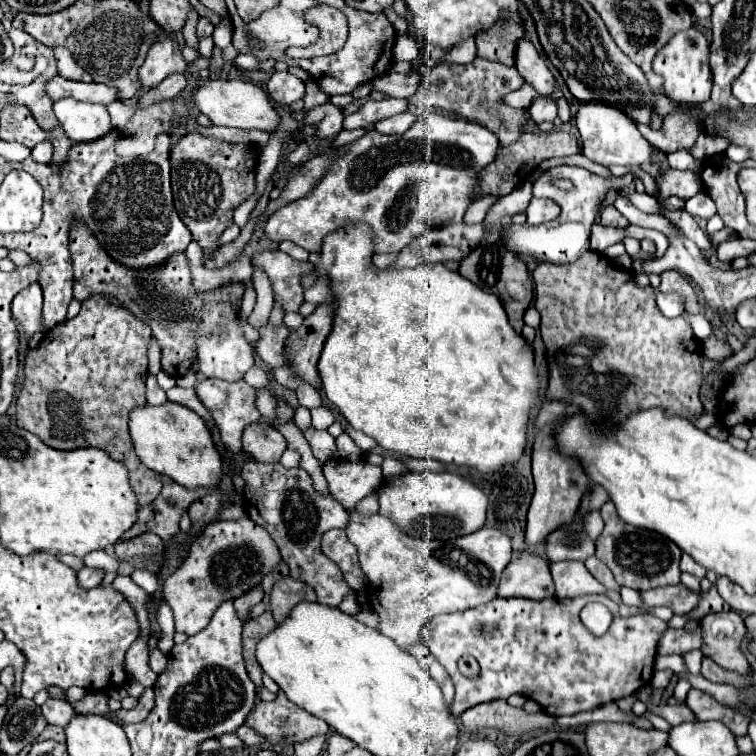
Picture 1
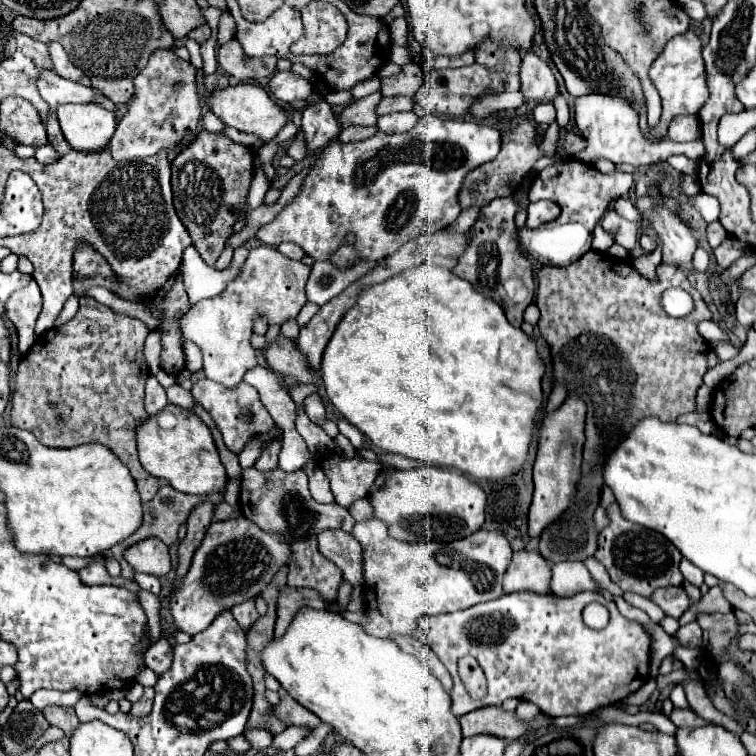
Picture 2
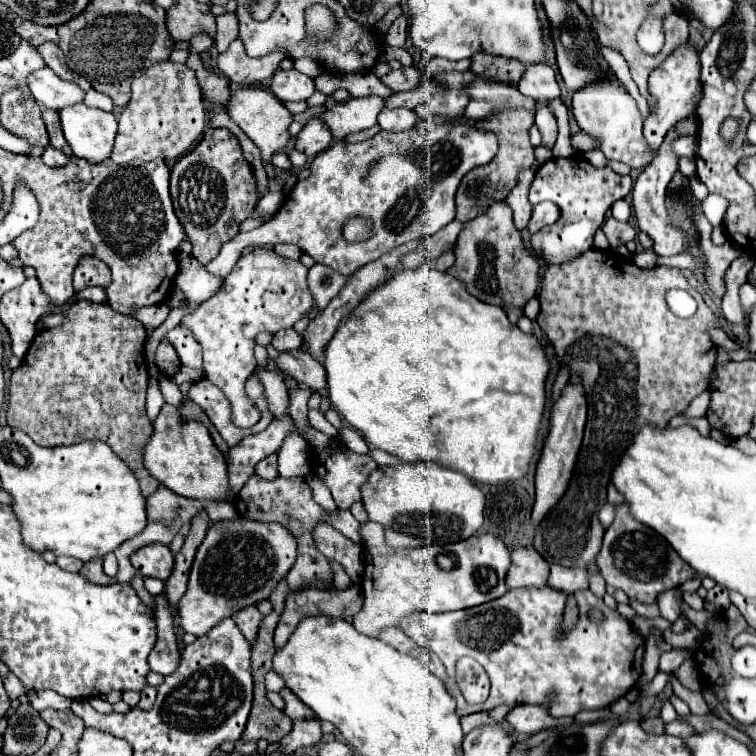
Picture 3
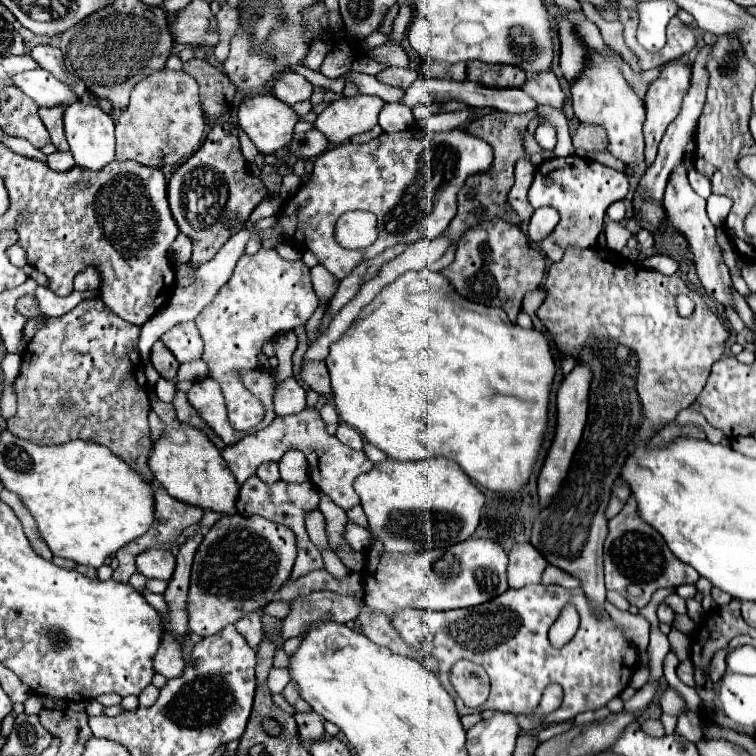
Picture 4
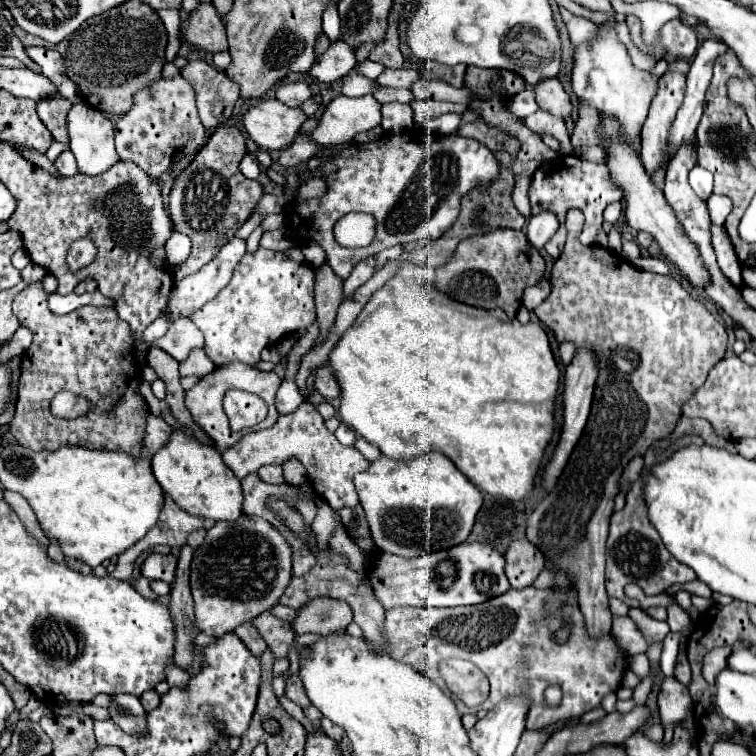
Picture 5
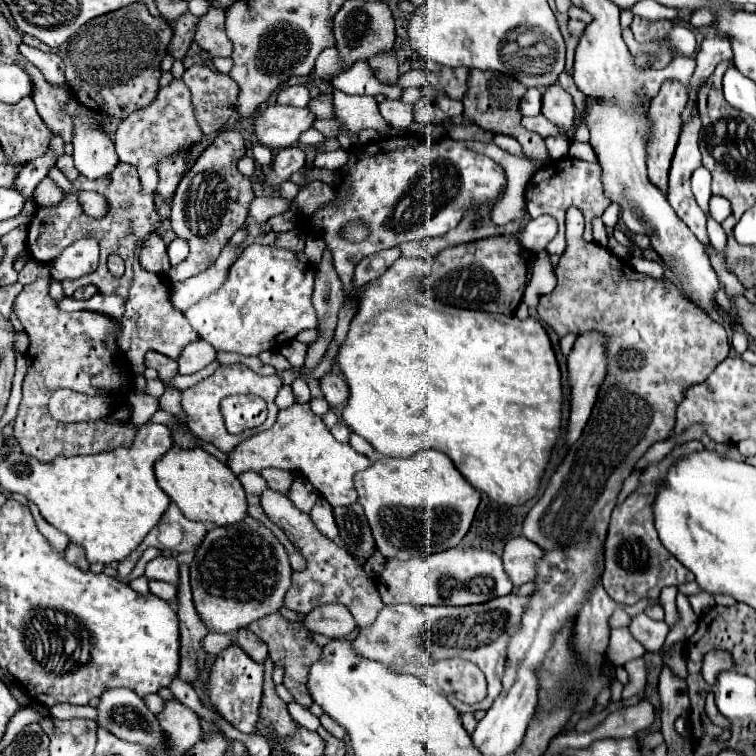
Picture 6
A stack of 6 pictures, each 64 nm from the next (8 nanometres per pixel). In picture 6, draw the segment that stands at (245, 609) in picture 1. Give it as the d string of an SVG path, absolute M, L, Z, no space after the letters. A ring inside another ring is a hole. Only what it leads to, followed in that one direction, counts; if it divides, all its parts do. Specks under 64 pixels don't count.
M246 628L236 634L236 644L258 664L264 664L264 660L268 658L266 644L254 632L248 632Z

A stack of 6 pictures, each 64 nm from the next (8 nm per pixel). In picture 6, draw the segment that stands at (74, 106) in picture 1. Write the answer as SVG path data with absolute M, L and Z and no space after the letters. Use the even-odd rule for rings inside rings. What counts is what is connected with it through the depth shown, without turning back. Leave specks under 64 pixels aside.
M80 106L80 110L76 112L74 116L74 164L78 168L78 172L82 176L86 176L88 180L96 180L100 176L106 176L108 172L112 172L112 168L120 162L118 156L116 156L116 150L114 150L114 144L110 140L110 136L106 132L96 132L96 128L88 128L88 124L80 124L80 120L84 120L86 108Z

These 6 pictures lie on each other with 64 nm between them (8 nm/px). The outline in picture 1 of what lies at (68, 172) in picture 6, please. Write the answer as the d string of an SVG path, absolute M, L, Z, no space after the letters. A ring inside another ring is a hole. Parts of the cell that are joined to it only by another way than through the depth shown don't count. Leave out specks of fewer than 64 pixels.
M44 140L36 148L32 148L32 158L40 164L50 164L52 162L52 142Z

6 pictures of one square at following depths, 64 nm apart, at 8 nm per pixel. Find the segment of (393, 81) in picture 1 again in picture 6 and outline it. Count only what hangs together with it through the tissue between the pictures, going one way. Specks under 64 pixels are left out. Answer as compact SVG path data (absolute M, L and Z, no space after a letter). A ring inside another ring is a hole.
M418 68L418 70L410 70L406 72L402 78L398 78L396 82L398 86L402 88L408 88L408 86L428 86L428 78L426 78L426 68Z

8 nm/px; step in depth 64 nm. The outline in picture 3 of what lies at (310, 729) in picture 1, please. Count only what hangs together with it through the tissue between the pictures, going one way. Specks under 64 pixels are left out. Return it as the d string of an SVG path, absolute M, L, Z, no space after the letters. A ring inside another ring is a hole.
M284 688L282 690L282 698L284 698L284 702L286 702L286 708L284 708L284 712L288 714L288 716L292 716L292 720L296 720L296 718L312 718L312 716L316 716L296 694L292 694L288 688Z

